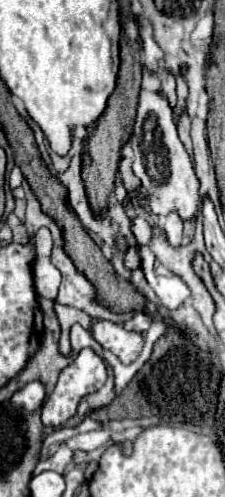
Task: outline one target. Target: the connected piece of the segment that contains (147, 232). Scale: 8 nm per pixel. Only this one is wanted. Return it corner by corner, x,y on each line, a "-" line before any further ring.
138,215
138,217
132,219
132,233
134,233
138,245
150,243
150,239
152,239
152,227
150,227
150,223
146,221
146,217

